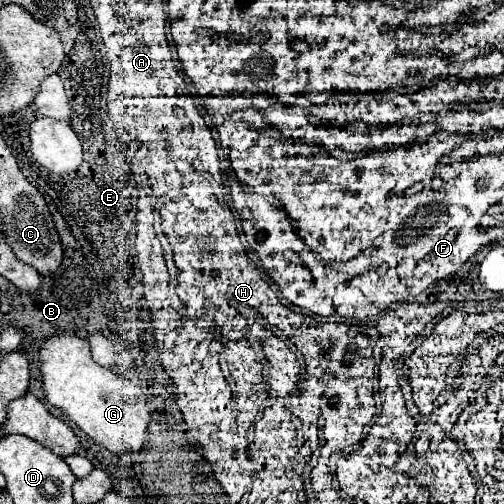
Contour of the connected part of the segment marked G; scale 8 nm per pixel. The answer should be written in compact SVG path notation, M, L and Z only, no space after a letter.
M55 335L51 337L41 353L41 375L43 391L47 401L63 409L65 417L79 425L95 443L103 445L111 453L137 453L147 439L149 427L149 407L147 397L133 389L133 385L113 373L107 367L97 365L91 359L91 349L87 339L73 335Z

